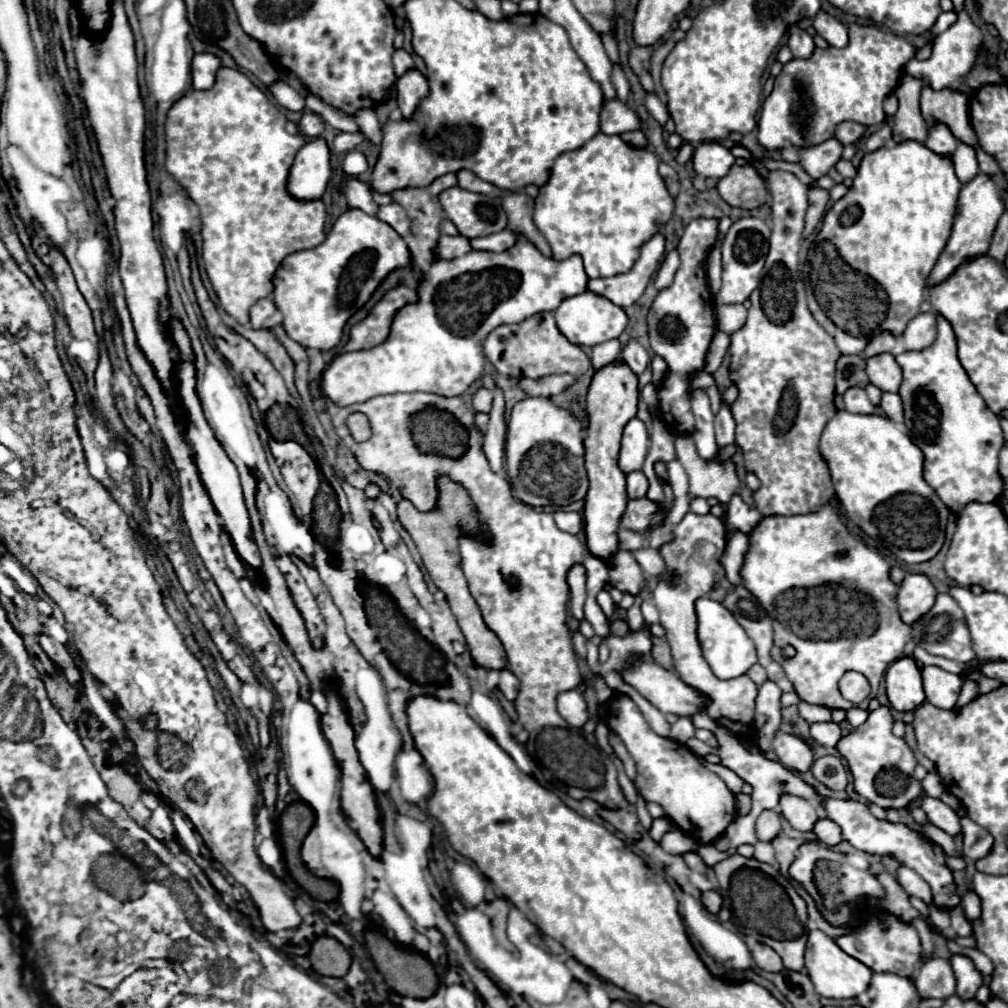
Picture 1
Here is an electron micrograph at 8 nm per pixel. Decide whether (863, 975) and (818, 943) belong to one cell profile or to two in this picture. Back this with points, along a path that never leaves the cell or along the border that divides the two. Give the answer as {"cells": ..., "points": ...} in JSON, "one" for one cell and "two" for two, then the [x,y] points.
{"cells":"one","points":[[837,965]]}

